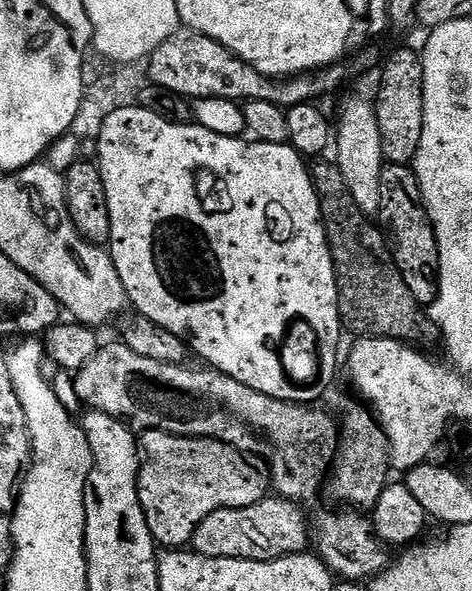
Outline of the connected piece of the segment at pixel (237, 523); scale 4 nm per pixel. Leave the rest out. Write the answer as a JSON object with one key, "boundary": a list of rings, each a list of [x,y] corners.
{"boundary":[[[266,497],[255,505],[243,509],[219,509],[211,517],[203,517],[193,534],[192,550],[208,559],[246,559],[247,561],[271,561],[286,559],[288,555],[300,555],[311,547],[311,523],[298,504],[280,497]]]}

